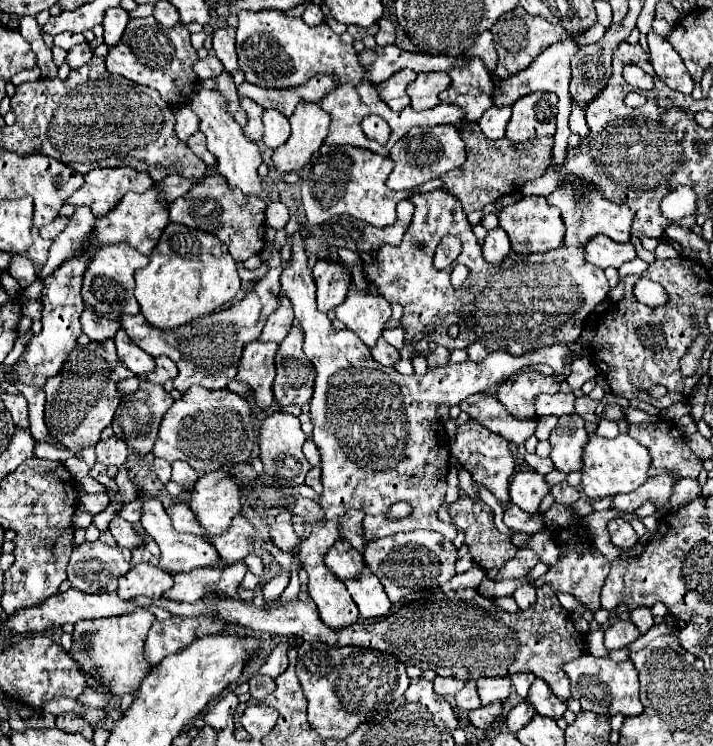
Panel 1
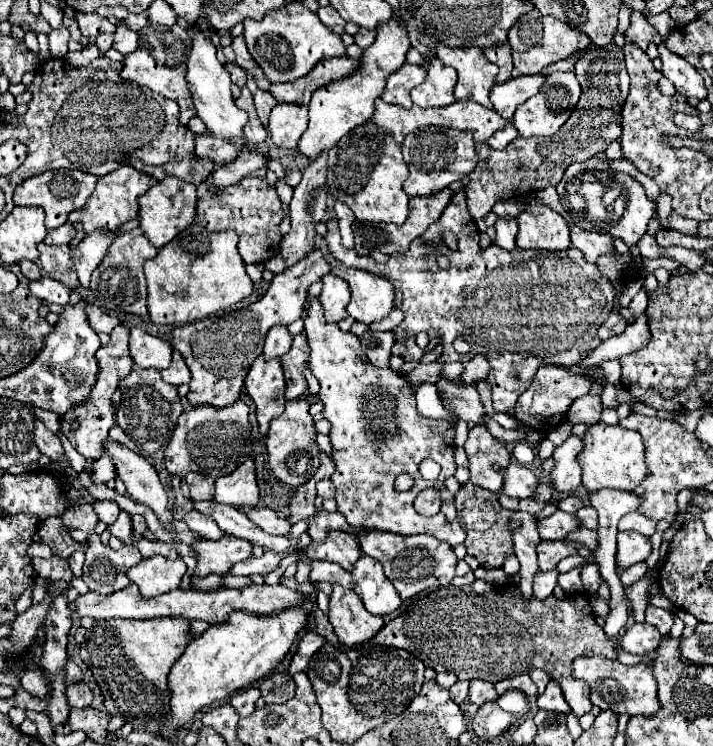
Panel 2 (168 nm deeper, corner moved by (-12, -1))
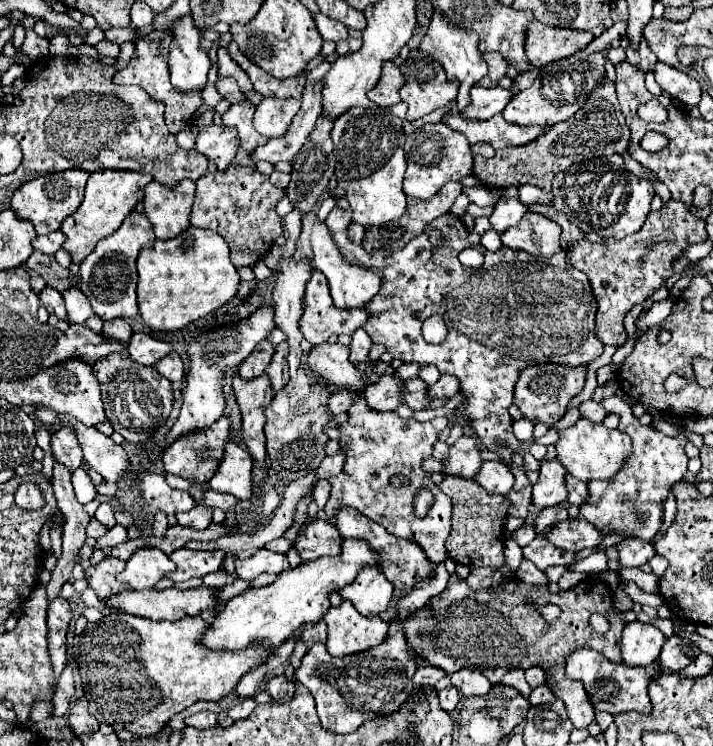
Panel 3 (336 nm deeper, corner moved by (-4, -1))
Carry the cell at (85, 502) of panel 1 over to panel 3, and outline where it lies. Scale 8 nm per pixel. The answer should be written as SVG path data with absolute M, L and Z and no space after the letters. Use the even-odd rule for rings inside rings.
M102 503L94 515L94 519L98 519L106 529L112 529L116 525L116 519L114 519L114 513L112 513L112 507L108 503Z

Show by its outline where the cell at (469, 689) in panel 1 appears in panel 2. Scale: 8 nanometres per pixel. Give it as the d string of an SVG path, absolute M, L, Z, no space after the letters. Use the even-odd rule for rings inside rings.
M472 679L470 681L470 701L474 705L484 705L486 701L494 701L498 695L494 691L494 685L488 681L480 681L480 679Z

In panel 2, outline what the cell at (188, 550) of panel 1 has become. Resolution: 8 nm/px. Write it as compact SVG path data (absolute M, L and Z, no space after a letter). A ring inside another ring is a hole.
M112 439L104 443L104 449L106 455L114 459L118 477L124 481L130 497L150 507L166 531L174 531L174 515L168 507L168 493L160 483L160 477L154 467L142 455L122 447Z

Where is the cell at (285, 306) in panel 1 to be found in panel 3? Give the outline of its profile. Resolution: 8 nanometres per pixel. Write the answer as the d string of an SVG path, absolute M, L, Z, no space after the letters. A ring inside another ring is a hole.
M268 339L260 341L258 347L240 363L238 375L240 375L242 379L254 379L254 377L262 375L262 371L264 371L266 365L270 363L272 355L274 355L274 345L272 345Z

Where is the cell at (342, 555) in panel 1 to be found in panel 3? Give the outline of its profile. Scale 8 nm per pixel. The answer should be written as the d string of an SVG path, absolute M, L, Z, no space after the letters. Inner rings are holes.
M312 519L298 535L296 549L304 561L312 561L324 555L336 557L340 555L342 537L338 529L322 519Z

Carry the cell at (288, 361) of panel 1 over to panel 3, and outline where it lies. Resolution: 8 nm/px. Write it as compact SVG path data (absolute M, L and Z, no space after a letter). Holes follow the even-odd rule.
M280 343L272 355L270 365L264 369L264 373L268 375L272 389L280 391L286 383L288 383L288 365L286 365L286 357L288 357L288 343Z

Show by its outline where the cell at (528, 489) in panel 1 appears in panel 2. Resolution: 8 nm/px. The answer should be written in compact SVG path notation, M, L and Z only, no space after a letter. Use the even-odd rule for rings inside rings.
M512 461L506 469L506 475L504 475L502 493L516 497L516 499L530 499L530 497L534 497L538 485L540 485L540 481L534 475L534 471L530 471L530 469L518 465L516 461Z

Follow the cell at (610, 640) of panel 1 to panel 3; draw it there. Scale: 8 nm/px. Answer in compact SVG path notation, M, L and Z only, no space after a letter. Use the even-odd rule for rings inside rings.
M628 623L622 633L622 659L628 667L648 667L660 655L666 637L652 623Z

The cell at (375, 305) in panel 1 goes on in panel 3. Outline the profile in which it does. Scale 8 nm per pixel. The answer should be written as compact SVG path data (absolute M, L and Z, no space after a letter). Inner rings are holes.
M306 213L302 217L302 233L300 233L300 239L296 243L296 251L294 251L292 257L296 261L302 261L306 257L312 269L318 269L318 271L322 271L326 275L328 285L330 285L330 295L332 295L334 303L338 307L342 307L342 309L364 307L378 293L378 289L380 289L380 277L378 277L378 273L348 263L344 259L344 255L340 253L340 249L336 247L336 243L332 241L332 235L330 235L326 223L320 221L316 217L316 213Z

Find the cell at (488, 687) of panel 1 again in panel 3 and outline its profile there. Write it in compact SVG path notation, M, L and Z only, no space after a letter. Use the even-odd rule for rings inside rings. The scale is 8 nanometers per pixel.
M510 669L510 671L504 675L502 683L504 683L504 685L510 685L510 687L514 687L514 689L518 689L524 697L528 697L528 695L532 693L530 685L528 685L526 679L524 679L524 669Z

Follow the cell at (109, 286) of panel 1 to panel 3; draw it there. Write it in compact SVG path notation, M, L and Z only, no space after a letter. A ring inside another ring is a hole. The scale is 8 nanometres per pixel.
M132 211L122 227L98 241L96 249L80 263L80 289L90 299L92 311L100 319L114 319L114 317L136 317L138 315L138 303L136 303L136 257L142 247L154 245L156 235L152 229L152 223L144 213Z

